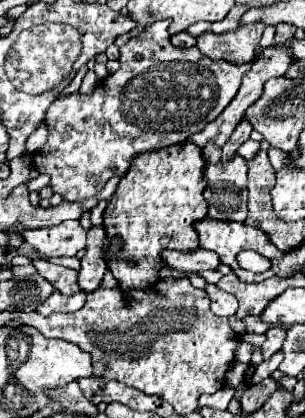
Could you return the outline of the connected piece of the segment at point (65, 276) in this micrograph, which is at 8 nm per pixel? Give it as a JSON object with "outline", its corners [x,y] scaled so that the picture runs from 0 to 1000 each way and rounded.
{"outline":[[[111,622],[105,627],[125,646],[125,656],[138,665],[151,665],[157,675],[170,675],[170,684],[203,699],[210,708],[236,708],[256,699],[256,651],[249,646],[230,646],[230,641],[210,641],[210,636],[184,636],[170,627],[151,627],[151,622]]]}

